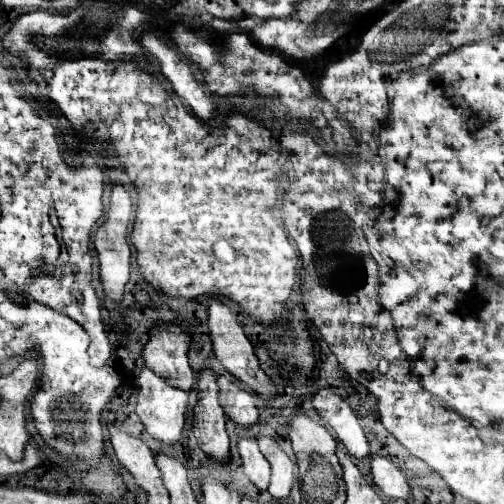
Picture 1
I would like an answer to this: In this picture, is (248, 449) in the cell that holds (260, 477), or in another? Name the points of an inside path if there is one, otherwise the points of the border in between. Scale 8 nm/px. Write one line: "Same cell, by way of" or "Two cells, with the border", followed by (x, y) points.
Same cell, by way of (256, 462)

